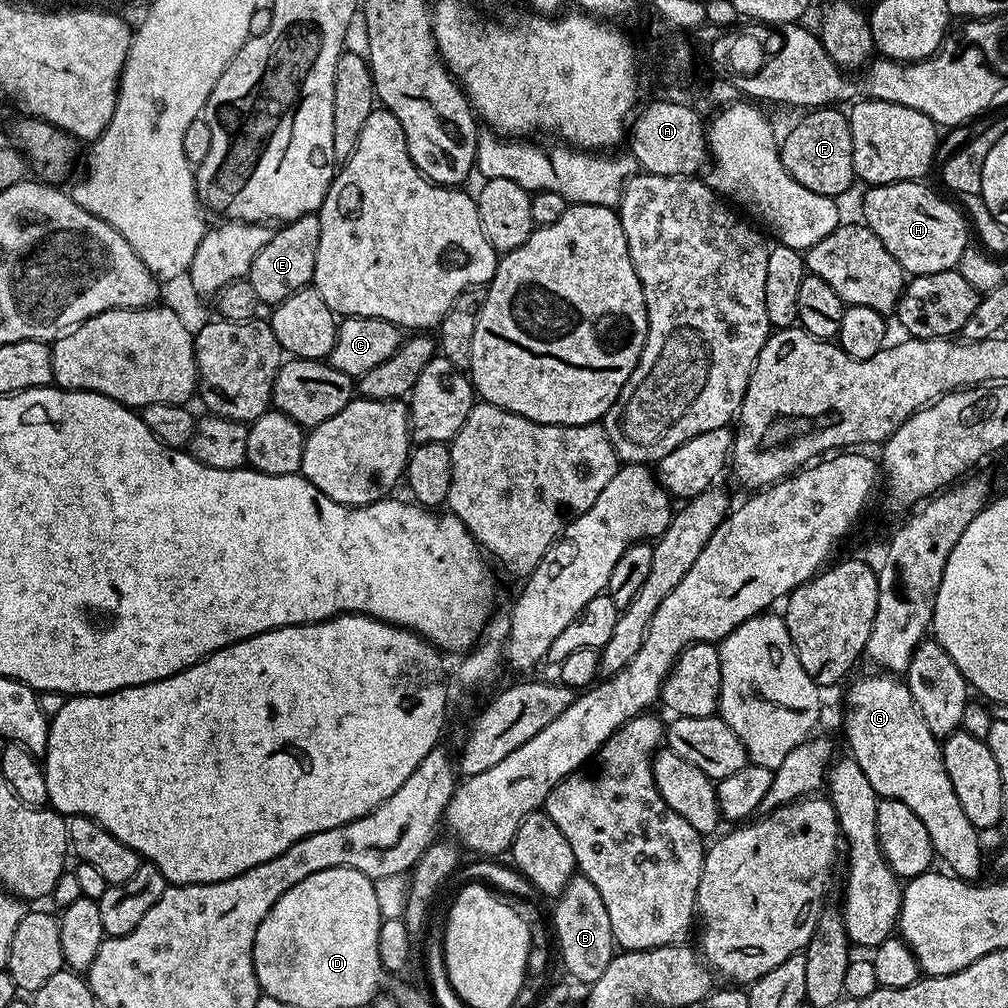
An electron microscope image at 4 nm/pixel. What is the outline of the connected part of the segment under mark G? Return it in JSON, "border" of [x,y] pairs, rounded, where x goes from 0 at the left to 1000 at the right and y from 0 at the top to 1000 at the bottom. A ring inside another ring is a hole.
{"border":[[[885,669],[869,670],[873,671],[857,671],[841,683],[841,691],[837,694],[840,745],[851,756],[873,792],[895,796],[903,800],[903,804],[907,804],[911,812],[915,812],[915,819],[919,819],[919,827],[923,827],[926,846],[940,856],[939,864],[954,873],[969,874],[976,861],[976,845],[972,842],[973,826],[964,818],[962,812],[958,812],[958,804],[954,804],[950,788],[946,788],[942,768],[938,768],[934,735],[925,727],[923,720],[919,720],[919,712],[915,712],[915,704],[911,704],[900,678]]]}

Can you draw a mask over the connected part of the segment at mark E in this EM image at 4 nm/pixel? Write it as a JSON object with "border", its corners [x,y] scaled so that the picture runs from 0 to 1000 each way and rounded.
{"border":[[[316,213],[301,214],[279,221],[272,236],[256,248],[256,256],[248,260],[244,279],[252,286],[257,301],[264,304],[279,302],[288,292],[307,285],[312,272],[312,256],[315,252],[315,236],[319,232]]]}

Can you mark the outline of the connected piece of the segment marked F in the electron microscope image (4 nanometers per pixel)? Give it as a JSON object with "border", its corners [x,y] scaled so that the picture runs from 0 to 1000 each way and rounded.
{"border":[[[818,105],[809,109],[799,110],[797,114],[795,114],[798,116],[796,116],[795,119],[792,120],[791,123],[783,129],[782,136],[780,136],[779,139],[777,136],[776,142],[773,144],[775,161],[779,165],[780,170],[783,171],[784,176],[788,177],[788,180],[794,181],[796,185],[800,186],[802,188],[806,188],[810,192],[824,194],[828,196],[835,195],[834,193],[836,190],[839,189],[840,187],[844,185],[844,183],[847,183],[847,176],[849,173],[849,170],[847,169],[847,157],[845,156],[845,134],[843,133],[841,116],[836,110],[833,112],[831,108],[832,106],[829,105]]]}

